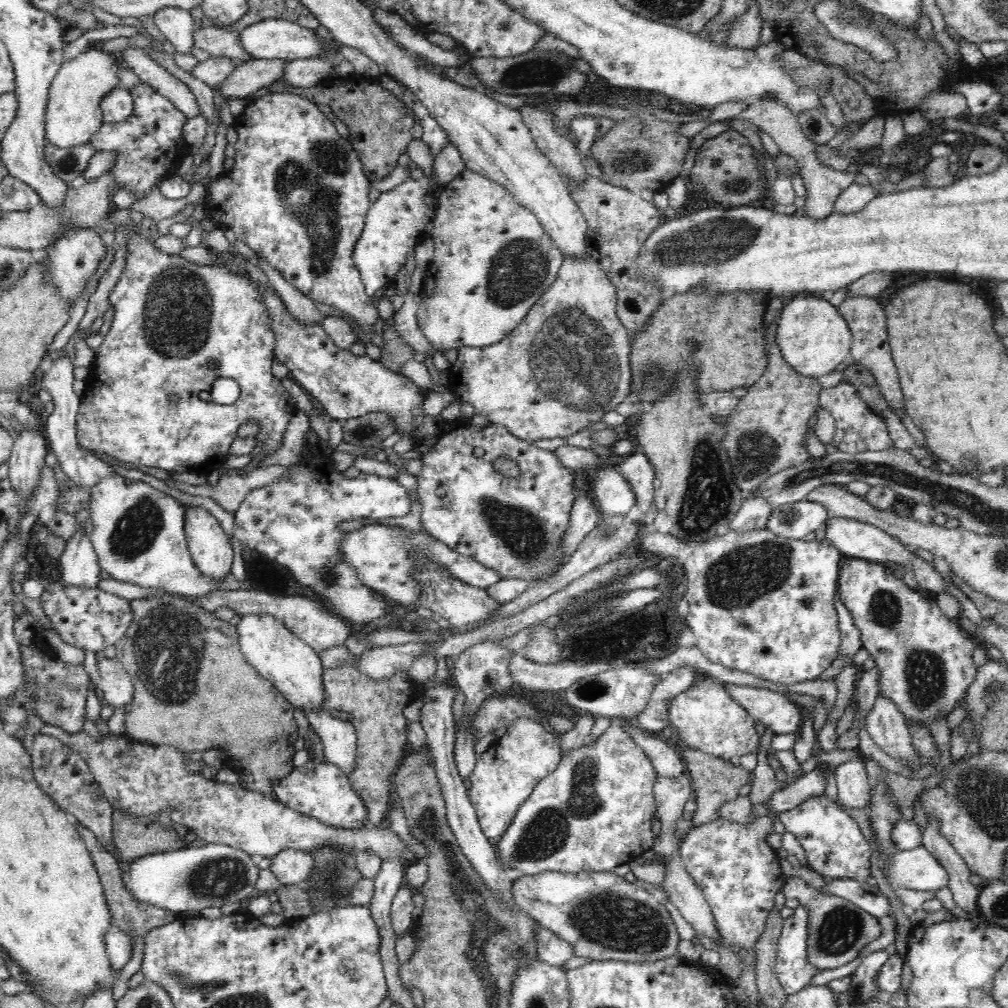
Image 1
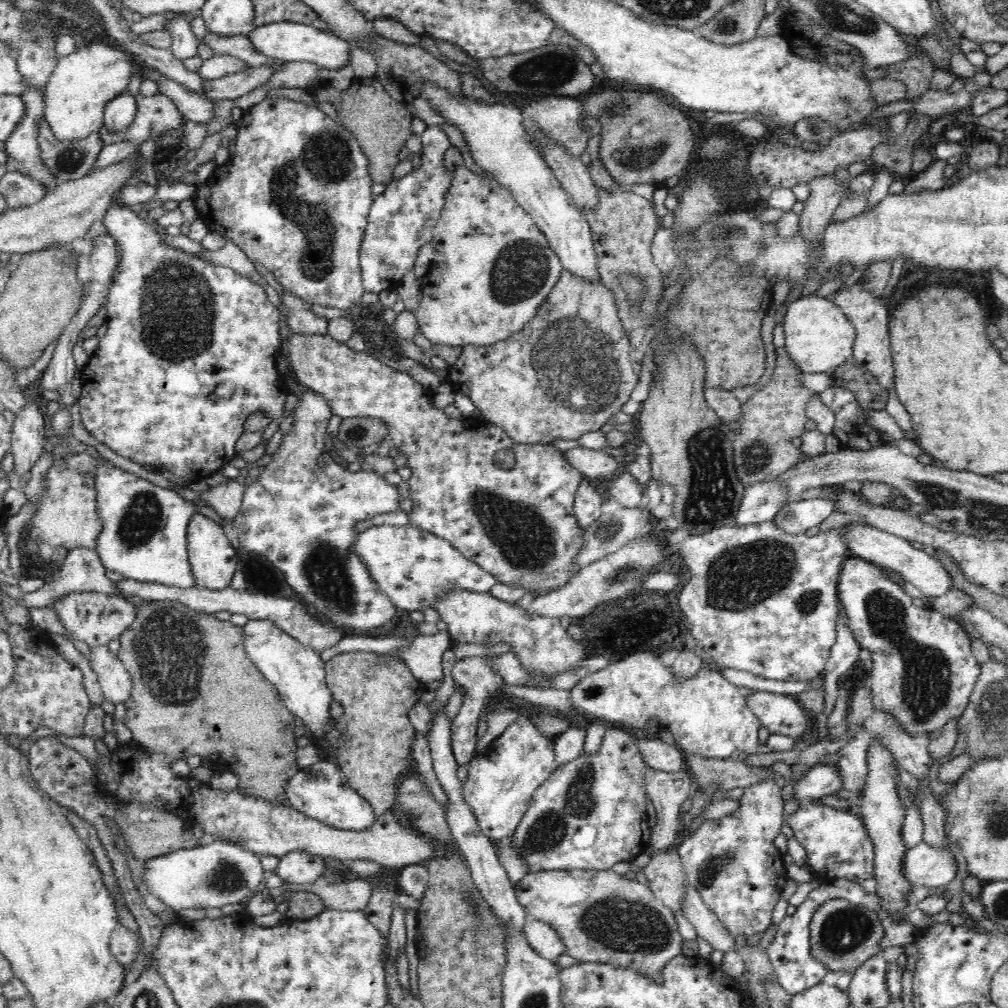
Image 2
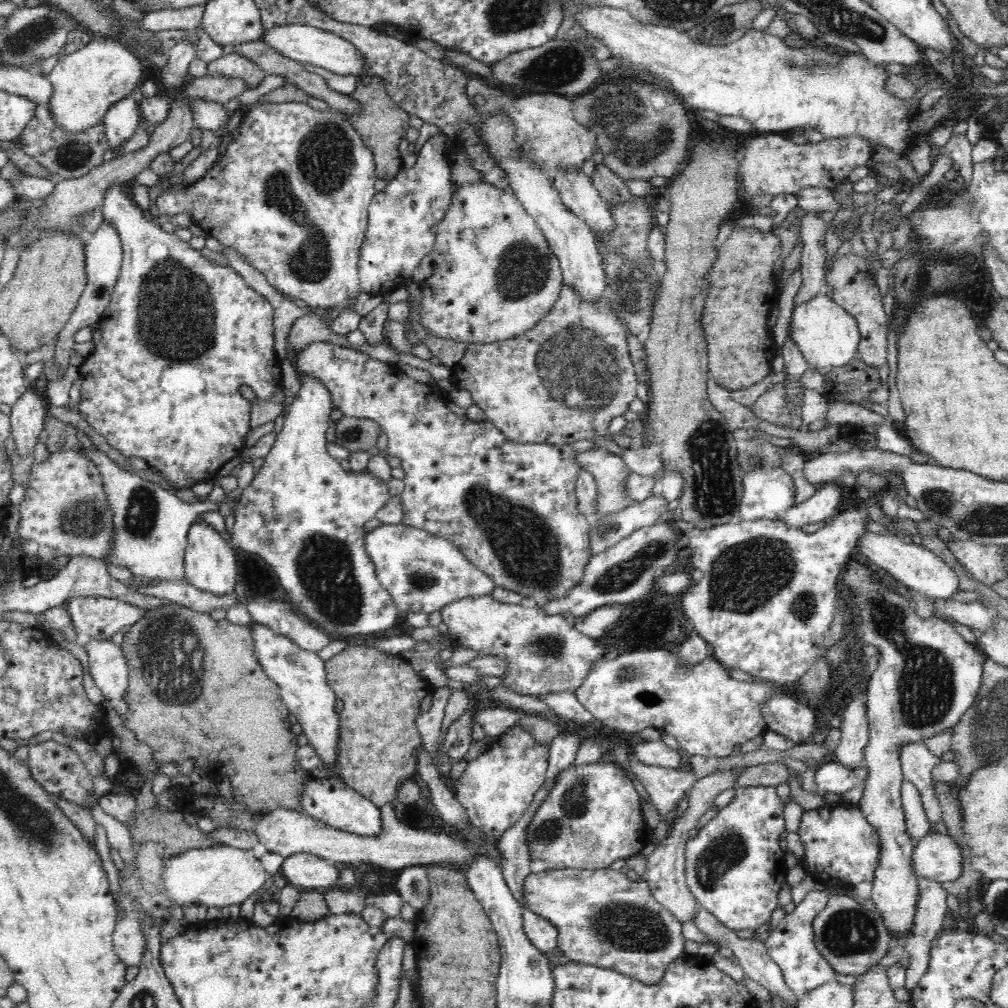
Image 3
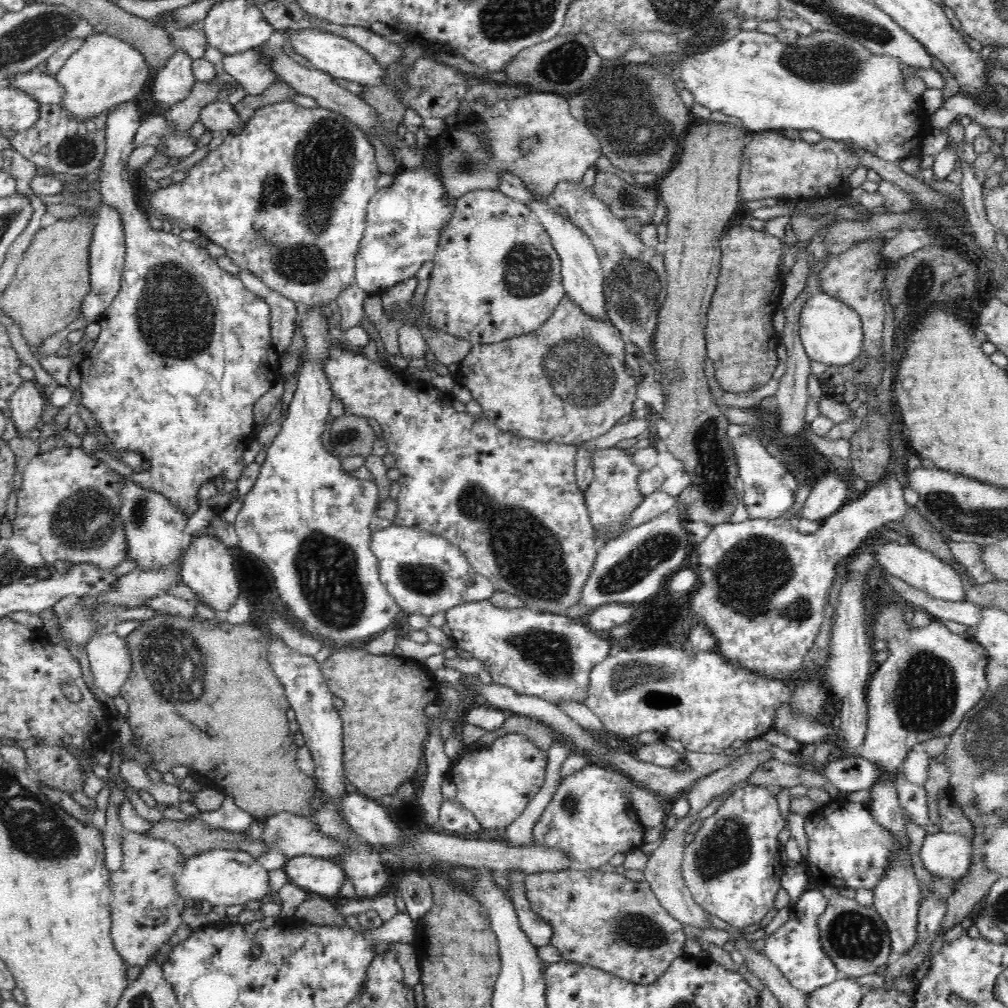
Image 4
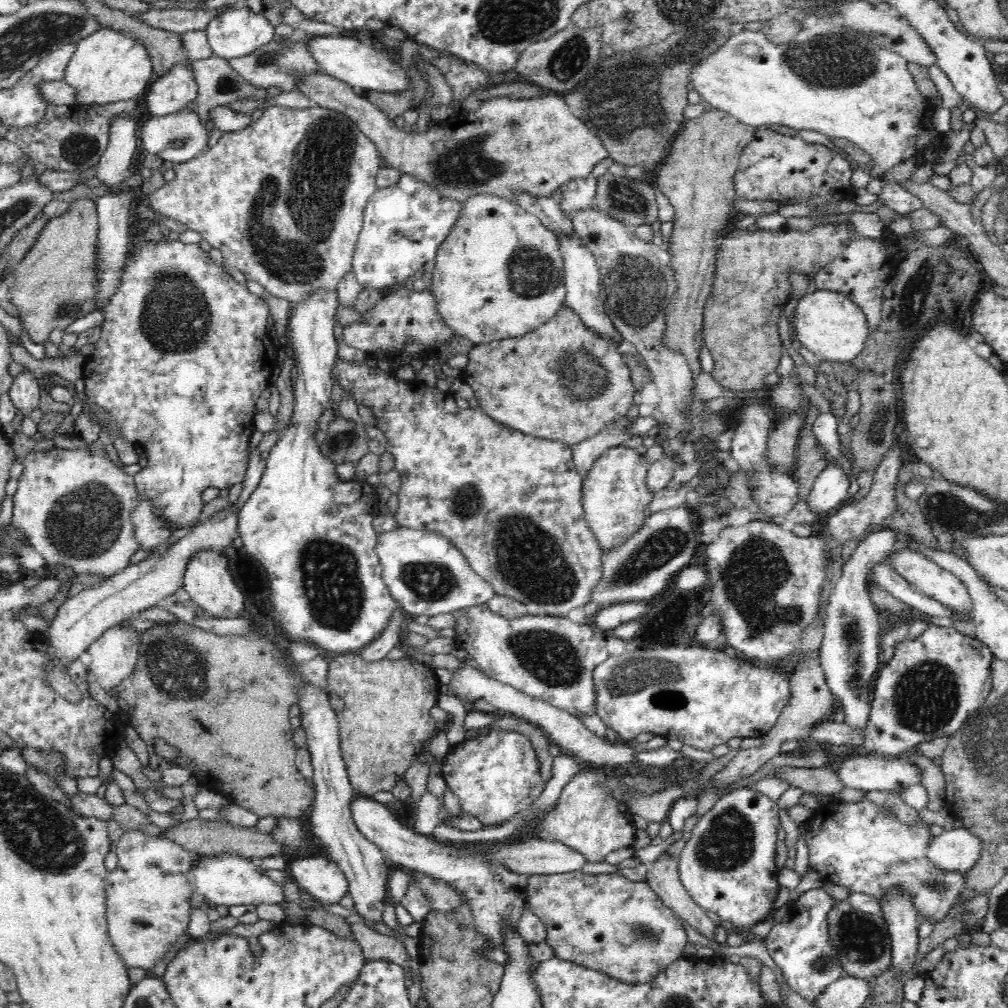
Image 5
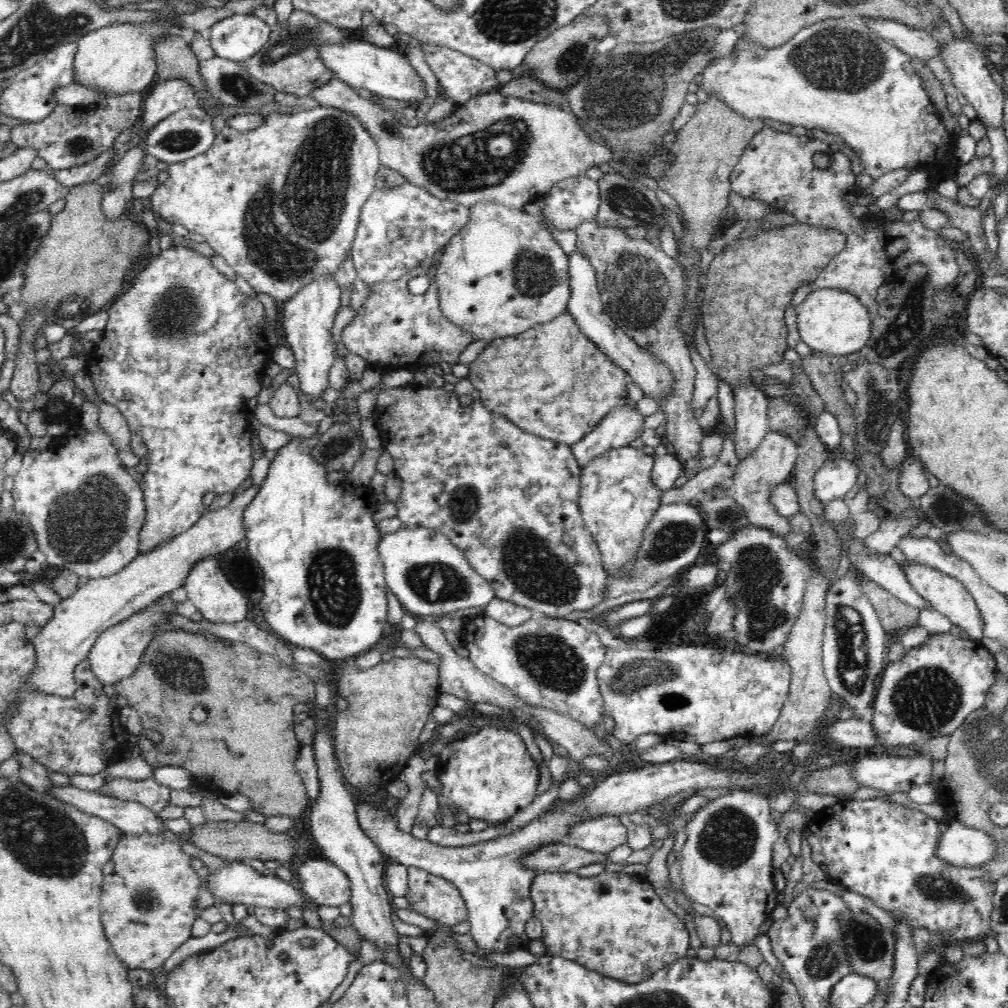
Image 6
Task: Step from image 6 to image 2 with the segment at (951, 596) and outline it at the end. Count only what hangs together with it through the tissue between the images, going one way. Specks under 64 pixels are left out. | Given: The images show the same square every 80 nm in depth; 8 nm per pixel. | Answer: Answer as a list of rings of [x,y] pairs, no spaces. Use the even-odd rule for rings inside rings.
[[[852,524],[846,527],[845,536],[847,536],[849,552],[852,556],[867,560],[882,570],[890,568],[889,570],[892,570],[892,572],[900,574],[905,582],[910,582],[912,586],[919,588],[926,597],[939,597],[953,589],[954,579],[948,573],[944,563],[936,560],[934,556],[930,556],[928,552],[914,548],[910,541],[866,524],[864,526]]]

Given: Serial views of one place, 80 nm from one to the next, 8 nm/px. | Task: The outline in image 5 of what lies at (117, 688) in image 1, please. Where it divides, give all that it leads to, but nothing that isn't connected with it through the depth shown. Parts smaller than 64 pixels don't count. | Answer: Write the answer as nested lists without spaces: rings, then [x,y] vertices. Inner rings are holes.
[[[118,625],[108,631],[104,631],[104,634],[99,636],[96,642],[92,642],[88,646],[87,651],[91,658],[89,671],[96,678],[97,683],[106,691],[115,693],[115,686],[130,678],[134,673],[138,662],[140,646],[142,646],[142,637],[140,637],[140,634],[141,632],[136,630],[136,628]]]

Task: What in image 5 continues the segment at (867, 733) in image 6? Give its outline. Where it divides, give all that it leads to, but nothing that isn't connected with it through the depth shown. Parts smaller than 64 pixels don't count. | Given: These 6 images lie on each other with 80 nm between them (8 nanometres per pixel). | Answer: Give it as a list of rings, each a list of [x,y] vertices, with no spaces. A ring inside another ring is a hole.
[[[845,720],[842,723],[835,721],[821,722],[814,726],[814,730],[812,730],[812,744],[815,742],[830,742],[830,744],[837,744],[838,746],[862,746],[866,742],[865,727],[852,727]]]

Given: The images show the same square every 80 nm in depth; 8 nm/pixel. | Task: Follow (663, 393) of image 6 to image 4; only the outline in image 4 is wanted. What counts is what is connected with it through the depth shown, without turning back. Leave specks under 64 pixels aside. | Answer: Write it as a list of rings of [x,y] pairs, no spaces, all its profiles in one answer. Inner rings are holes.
[[[538,197],[536,202],[530,206],[530,210],[536,213],[538,219],[540,219],[540,223],[544,226],[544,229],[548,231],[550,234],[550,239],[552,239],[552,243],[554,243],[554,248],[558,253],[558,256],[561,260],[561,275],[563,280],[563,287],[565,288],[565,295],[581,310],[582,313],[585,314],[591,320],[606,320],[607,318],[607,310],[606,310],[606,301],[603,287],[603,269],[601,268],[601,264],[598,258],[598,254],[593,249],[591,242],[589,242],[588,237],[585,236],[581,230],[578,230],[576,226],[573,225],[573,222],[568,219],[556,214],[545,202],[539,202],[540,198],[546,197]]]

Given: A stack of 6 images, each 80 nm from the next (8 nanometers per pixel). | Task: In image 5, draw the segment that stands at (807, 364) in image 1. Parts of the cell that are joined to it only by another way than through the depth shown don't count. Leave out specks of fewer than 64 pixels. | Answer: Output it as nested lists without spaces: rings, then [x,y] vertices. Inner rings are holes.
[[[818,290],[800,298],[794,312],[796,337],[802,346],[824,360],[849,361],[858,357],[871,334],[866,313],[852,297],[833,290]]]

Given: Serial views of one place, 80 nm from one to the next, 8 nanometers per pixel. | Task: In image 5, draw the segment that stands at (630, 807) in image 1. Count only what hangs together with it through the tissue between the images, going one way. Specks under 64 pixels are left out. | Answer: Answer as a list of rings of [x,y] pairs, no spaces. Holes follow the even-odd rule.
[[[590,769],[576,773],[564,786],[556,805],[538,823],[539,838],[560,841],[588,857],[588,862],[601,862],[608,854],[630,847],[636,826],[631,814],[607,796],[602,782],[606,773]]]

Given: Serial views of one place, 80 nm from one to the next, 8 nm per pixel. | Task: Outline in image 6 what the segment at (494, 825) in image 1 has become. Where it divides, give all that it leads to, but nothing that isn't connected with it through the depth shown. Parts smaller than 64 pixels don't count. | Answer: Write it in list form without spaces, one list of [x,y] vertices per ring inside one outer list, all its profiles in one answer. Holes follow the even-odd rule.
[[[484,727],[476,734],[447,742],[439,754],[435,776],[440,780],[439,825],[454,830],[458,826],[454,818],[456,812],[496,825],[528,808],[536,798],[540,769],[515,731]]]

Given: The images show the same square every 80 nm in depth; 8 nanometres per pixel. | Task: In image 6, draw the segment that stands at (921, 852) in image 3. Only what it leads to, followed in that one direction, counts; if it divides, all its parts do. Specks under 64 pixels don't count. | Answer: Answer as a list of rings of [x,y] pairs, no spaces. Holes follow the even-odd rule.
[[[957,820],[949,822],[949,828],[944,832],[938,846],[938,855],[956,866],[982,865],[994,860],[999,853],[1001,854],[994,836],[962,826]]]

